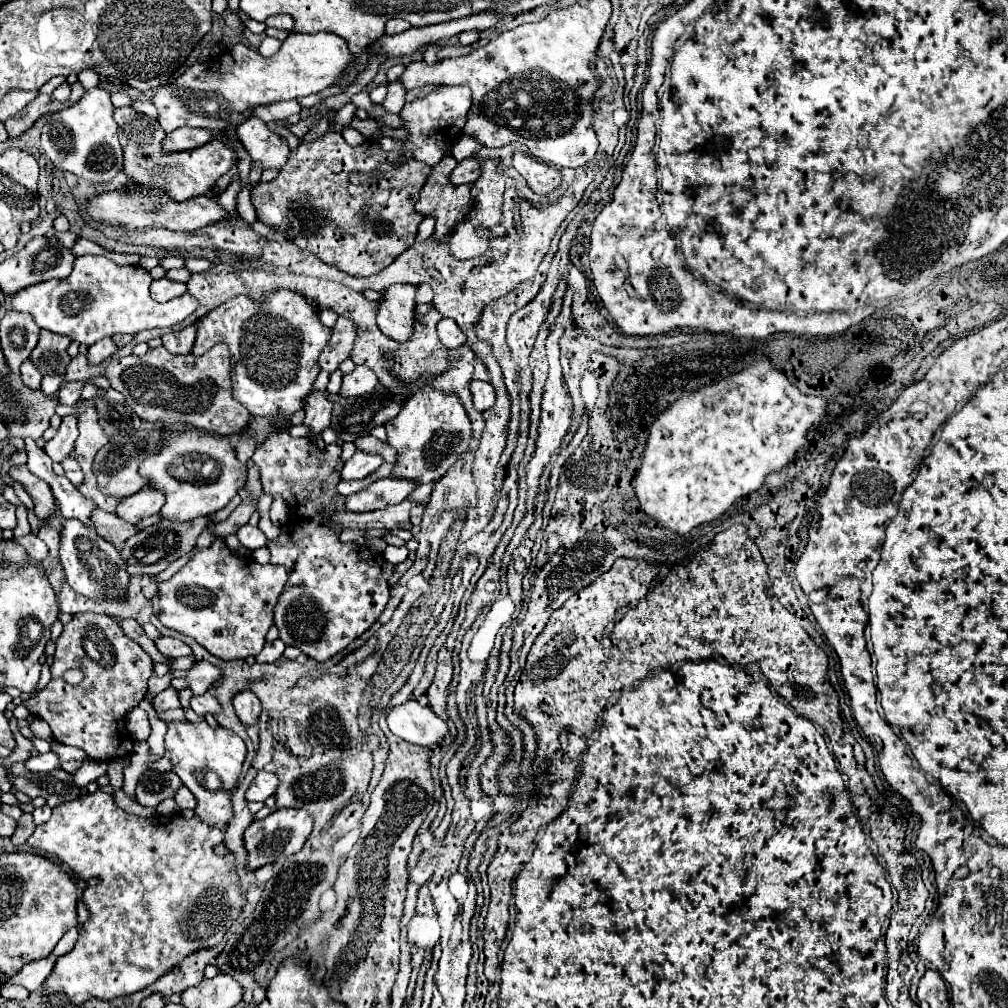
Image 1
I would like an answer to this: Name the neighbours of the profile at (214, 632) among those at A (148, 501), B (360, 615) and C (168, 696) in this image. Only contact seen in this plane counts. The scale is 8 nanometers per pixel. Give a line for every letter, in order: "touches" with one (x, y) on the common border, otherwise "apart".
A: apart
B: touches (283, 589)
C: apart

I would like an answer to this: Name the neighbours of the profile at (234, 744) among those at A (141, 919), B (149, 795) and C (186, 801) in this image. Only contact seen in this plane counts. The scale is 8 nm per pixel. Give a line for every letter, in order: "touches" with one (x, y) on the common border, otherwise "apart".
A: touches (208, 822)
B: touches (177, 776)
C: touches (191, 794)

